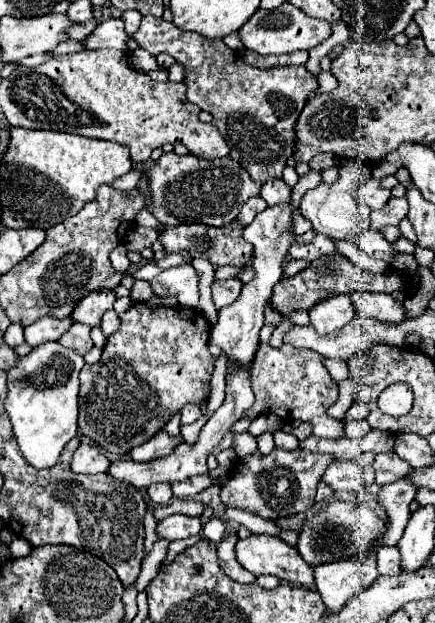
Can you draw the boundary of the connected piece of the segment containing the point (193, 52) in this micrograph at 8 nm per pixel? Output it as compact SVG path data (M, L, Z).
M144 16L134 40L152 56L168 52L184 64L184 84L188 86L188 100L214 116L212 124L220 130L230 146L230 158L240 162L252 180L266 182L268 178L282 178L282 170L294 154L294 126L312 90L318 88L316 78L306 66L276 66L268 70L254 68L236 58L224 40L208 40L196 32L180 32L176 24Z

